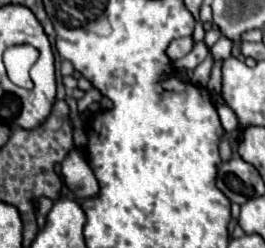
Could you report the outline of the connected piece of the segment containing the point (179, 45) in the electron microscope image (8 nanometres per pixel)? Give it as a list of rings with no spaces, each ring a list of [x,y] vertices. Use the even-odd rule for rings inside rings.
[[[186,36],[186,38],[176,38],[172,40],[172,44],[168,46],[168,54],[170,58],[184,58],[192,48],[194,48],[194,38]]]

